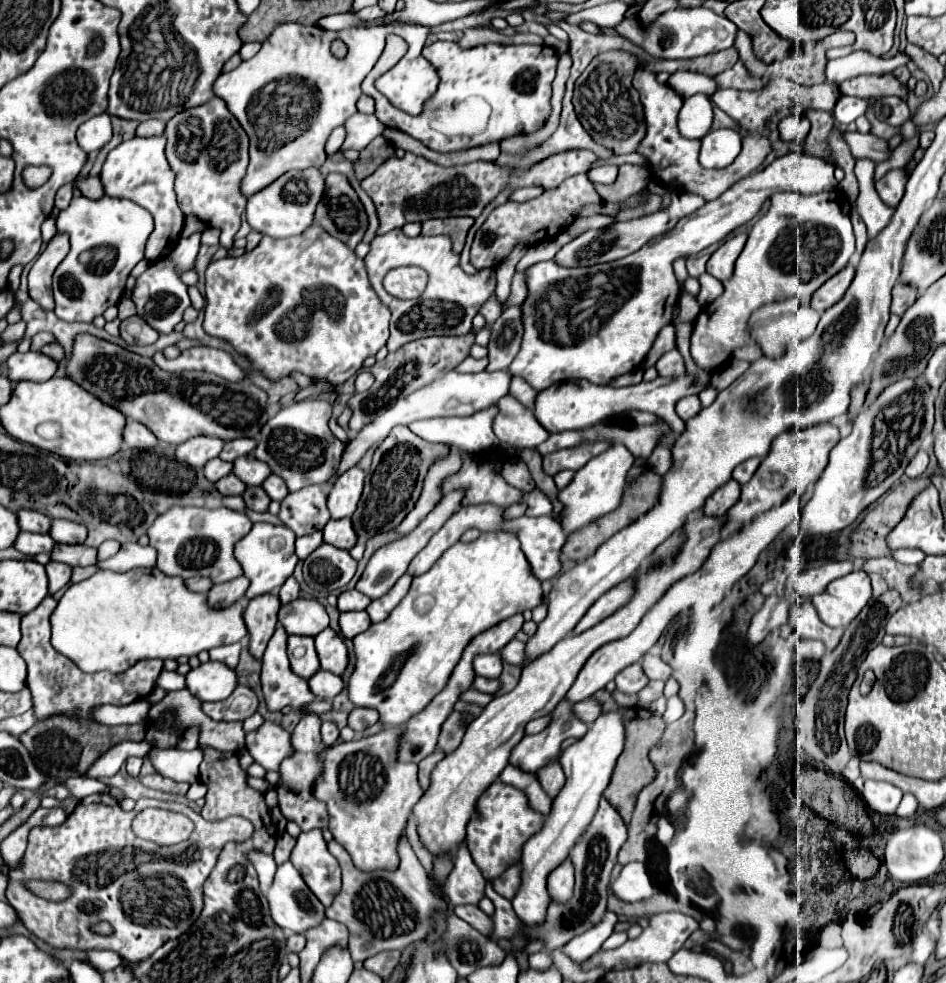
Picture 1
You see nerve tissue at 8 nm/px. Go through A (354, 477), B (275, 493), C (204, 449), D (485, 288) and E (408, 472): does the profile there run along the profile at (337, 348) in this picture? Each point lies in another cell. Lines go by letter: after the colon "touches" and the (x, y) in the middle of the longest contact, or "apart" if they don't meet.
A: apart
B: apart
C: apart
D: touches (378, 298)
E: apart

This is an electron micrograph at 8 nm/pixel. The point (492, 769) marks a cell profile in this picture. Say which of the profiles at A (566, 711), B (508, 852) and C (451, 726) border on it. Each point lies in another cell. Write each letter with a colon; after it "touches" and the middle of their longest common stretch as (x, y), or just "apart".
A: touches (513, 748)
B: touches (475, 809)
C: touches (460, 741)

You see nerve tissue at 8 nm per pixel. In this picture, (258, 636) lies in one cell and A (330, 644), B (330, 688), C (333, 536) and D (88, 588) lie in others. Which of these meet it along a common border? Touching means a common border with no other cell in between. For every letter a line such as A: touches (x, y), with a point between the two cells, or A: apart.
A: apart
B: apart
C: apart
D: touches (244, 621)

